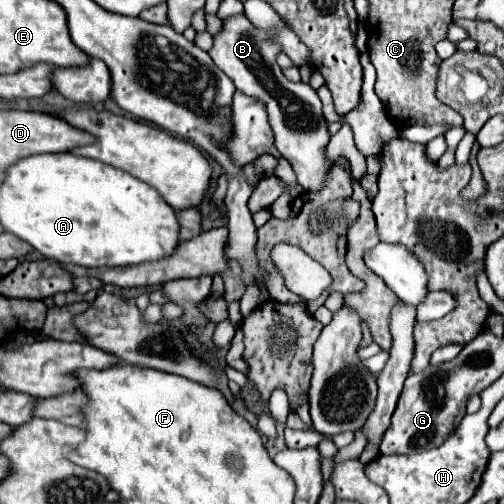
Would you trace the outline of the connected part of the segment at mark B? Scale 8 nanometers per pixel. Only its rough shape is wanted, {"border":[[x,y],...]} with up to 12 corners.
{"border":[[242,13],[210,57],[266,105],[276,149],[304,191],[332,167],[322,103],[276,63],[280,47]]}

